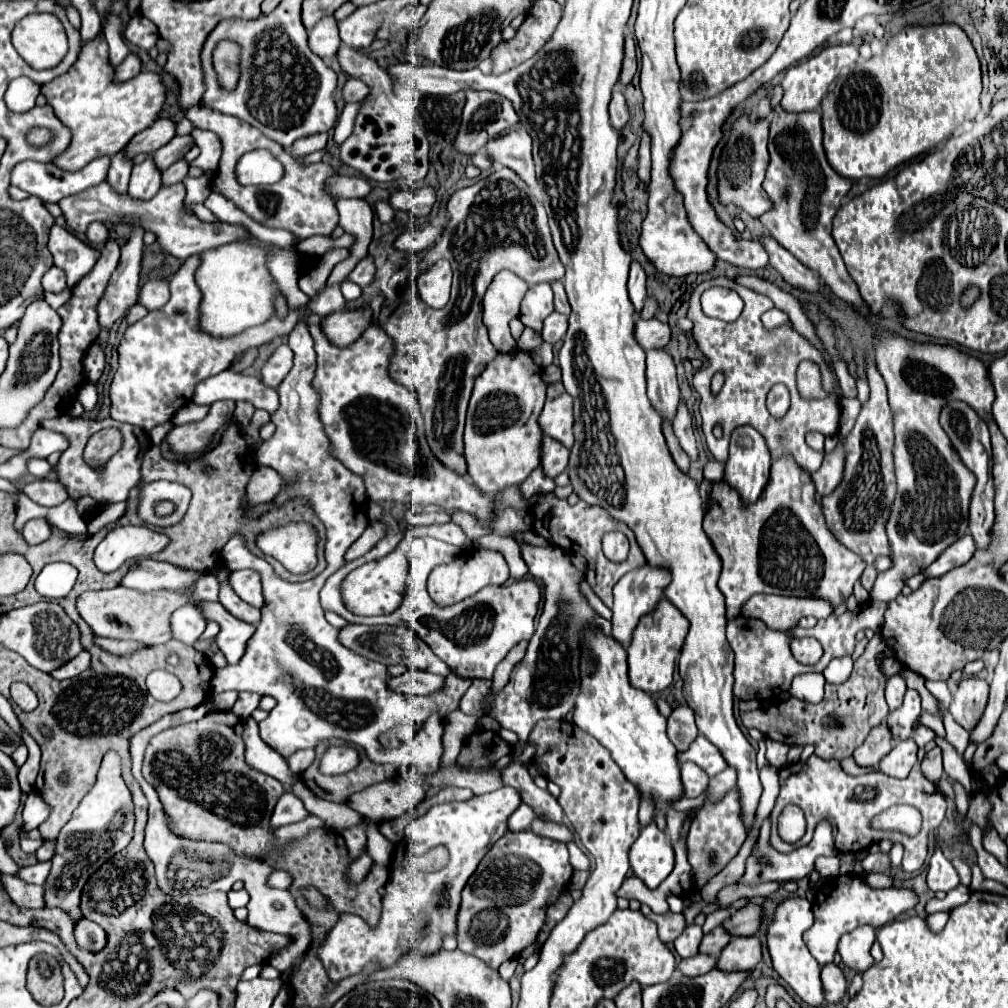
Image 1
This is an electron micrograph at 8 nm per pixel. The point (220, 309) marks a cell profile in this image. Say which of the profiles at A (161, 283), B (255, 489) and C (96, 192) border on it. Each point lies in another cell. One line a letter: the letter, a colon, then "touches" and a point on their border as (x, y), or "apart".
A: apart
B: apart
C: touches (221, 245)

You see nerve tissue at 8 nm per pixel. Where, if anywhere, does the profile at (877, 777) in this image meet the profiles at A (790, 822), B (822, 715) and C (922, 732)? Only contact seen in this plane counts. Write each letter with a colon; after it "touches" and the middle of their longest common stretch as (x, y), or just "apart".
A: touches (804, 819)
B: touches (826, 759)
C: apart

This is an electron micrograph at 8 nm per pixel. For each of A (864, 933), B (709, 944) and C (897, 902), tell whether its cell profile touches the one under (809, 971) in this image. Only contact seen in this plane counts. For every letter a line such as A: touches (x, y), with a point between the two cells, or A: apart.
A: apart
B: apart
C: touches (805, 941)

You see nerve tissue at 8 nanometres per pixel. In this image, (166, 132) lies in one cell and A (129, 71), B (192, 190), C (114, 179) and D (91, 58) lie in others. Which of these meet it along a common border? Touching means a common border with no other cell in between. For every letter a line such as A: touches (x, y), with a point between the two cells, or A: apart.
A: apart
B: apart
C: touches (126, 156)
D: touches (139, 132)

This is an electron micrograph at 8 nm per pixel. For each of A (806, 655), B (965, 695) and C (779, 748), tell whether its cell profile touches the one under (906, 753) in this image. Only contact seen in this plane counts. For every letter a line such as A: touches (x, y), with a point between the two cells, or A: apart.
A: apart
B: apart
C: apart

